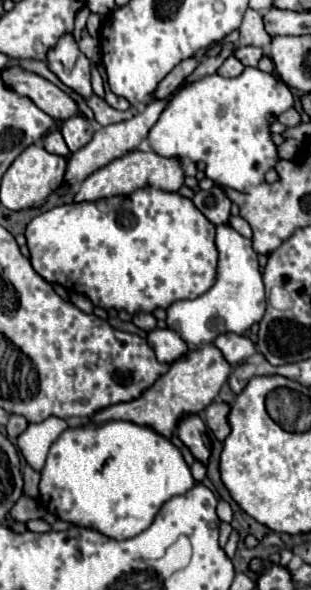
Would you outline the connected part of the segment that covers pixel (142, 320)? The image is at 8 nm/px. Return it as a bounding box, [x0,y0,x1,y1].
[133,314,157,332]

